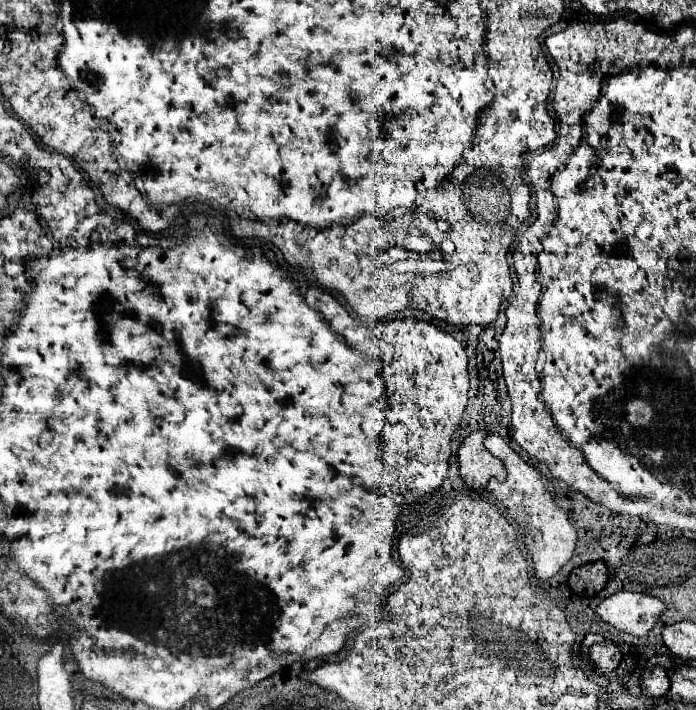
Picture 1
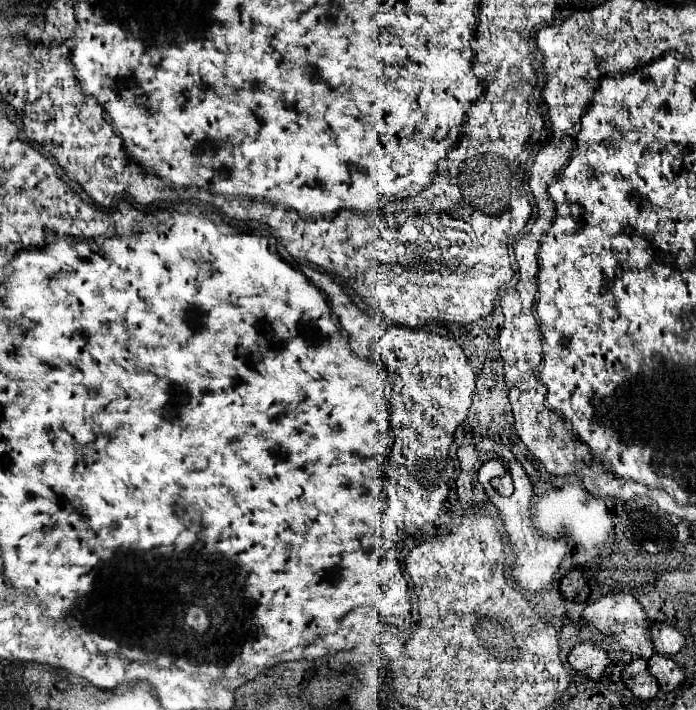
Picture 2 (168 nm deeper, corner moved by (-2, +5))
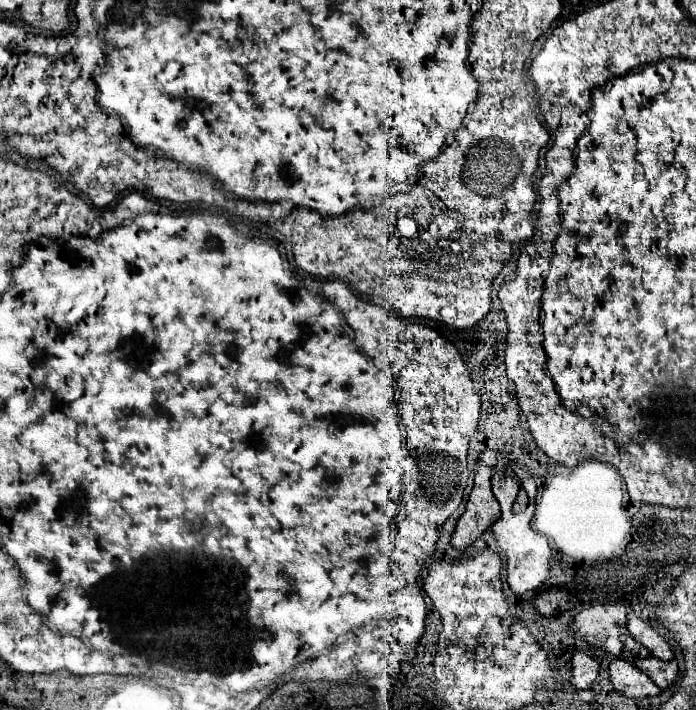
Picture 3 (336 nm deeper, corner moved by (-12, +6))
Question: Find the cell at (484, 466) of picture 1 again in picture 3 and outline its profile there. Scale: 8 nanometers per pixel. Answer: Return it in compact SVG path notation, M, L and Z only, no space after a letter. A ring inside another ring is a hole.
M478 465L466 511L458 519L456 531L452 535L452 547L456 551L464 551L466 547L470 547L488 527L496 523L496 519L500 519L500 505L490 489L490 477L492 469L486 465Z

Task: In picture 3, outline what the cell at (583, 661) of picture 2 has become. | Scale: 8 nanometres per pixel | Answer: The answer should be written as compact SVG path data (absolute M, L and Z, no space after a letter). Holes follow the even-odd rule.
M584 651L572 655L572 685L576 689L590 689L600 673L600 661Z

